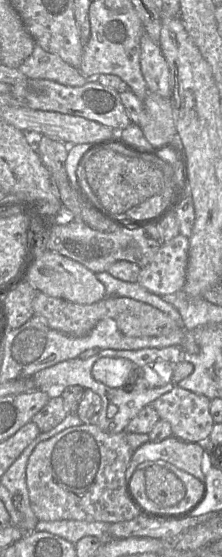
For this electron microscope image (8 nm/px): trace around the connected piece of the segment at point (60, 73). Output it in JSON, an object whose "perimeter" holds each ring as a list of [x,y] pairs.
{"perimeter":[[[37,44],[18,69],[27,78],[47,79],[72,87],[83,86],[89,80],[79,69],[66,63],[60,56],[43,50]]]}

